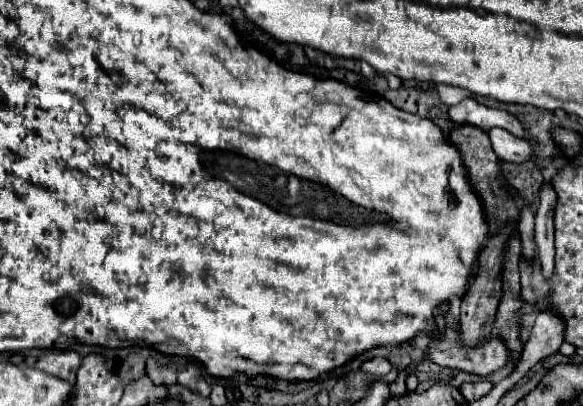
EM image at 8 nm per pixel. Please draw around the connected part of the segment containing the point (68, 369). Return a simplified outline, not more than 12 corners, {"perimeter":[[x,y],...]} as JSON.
{"perimeter":[[77,352],[43,354],[35,368],[75,380],[81,364]]}

